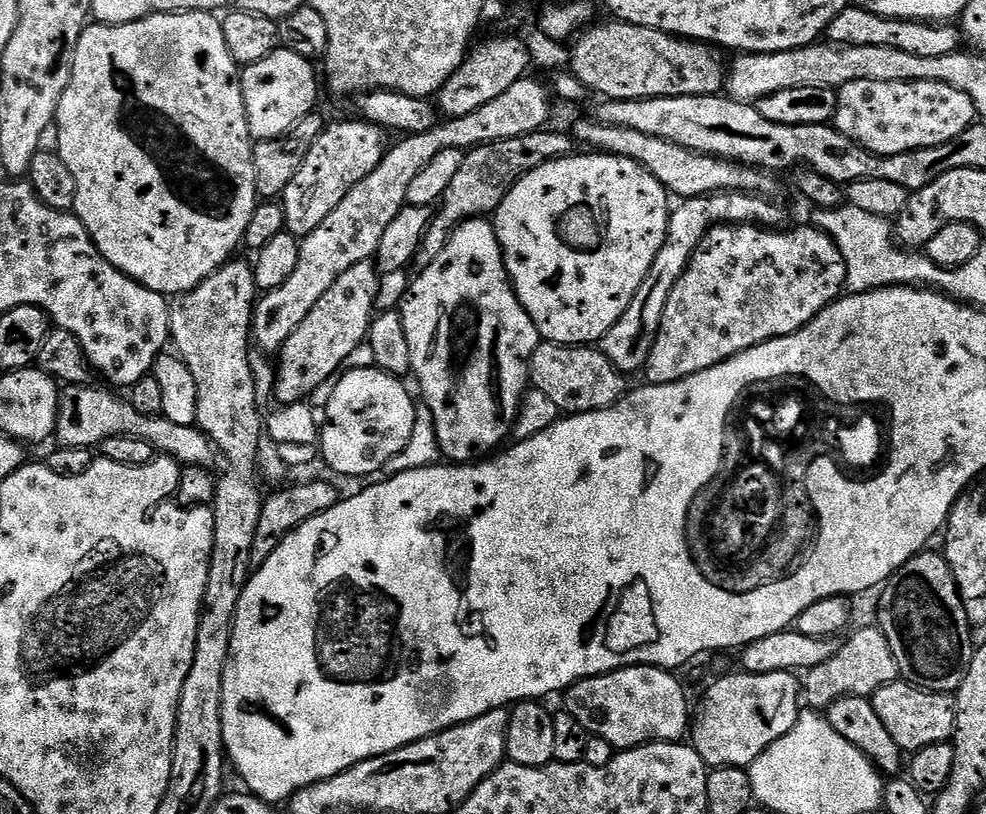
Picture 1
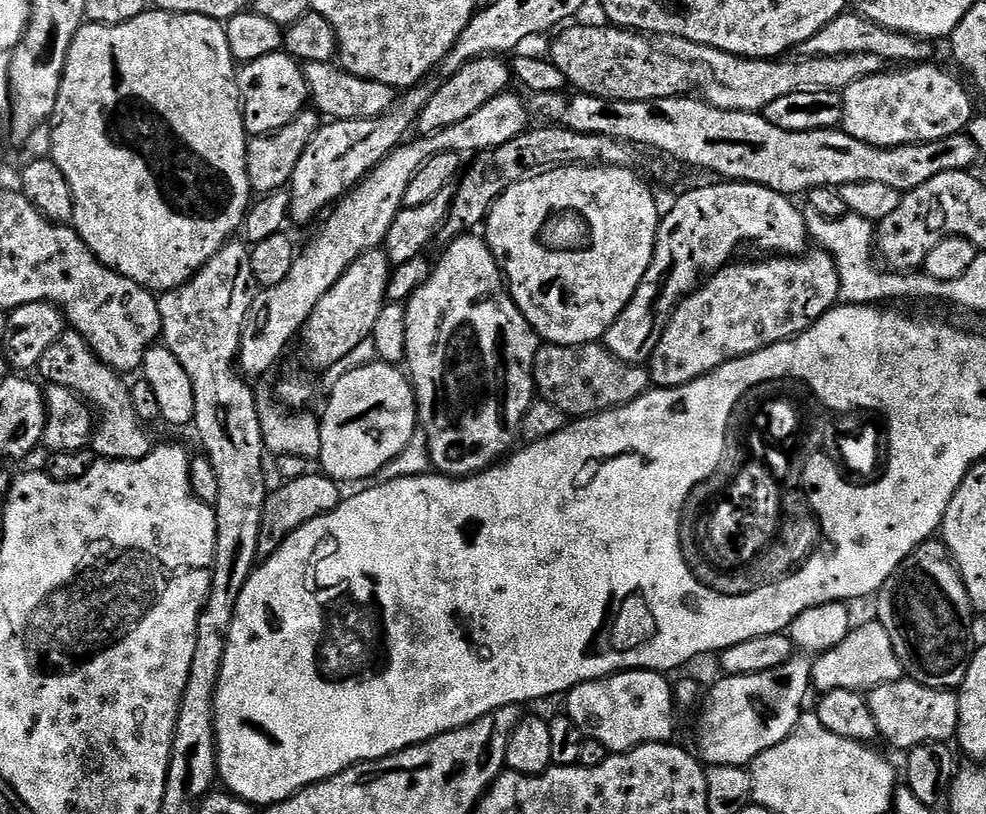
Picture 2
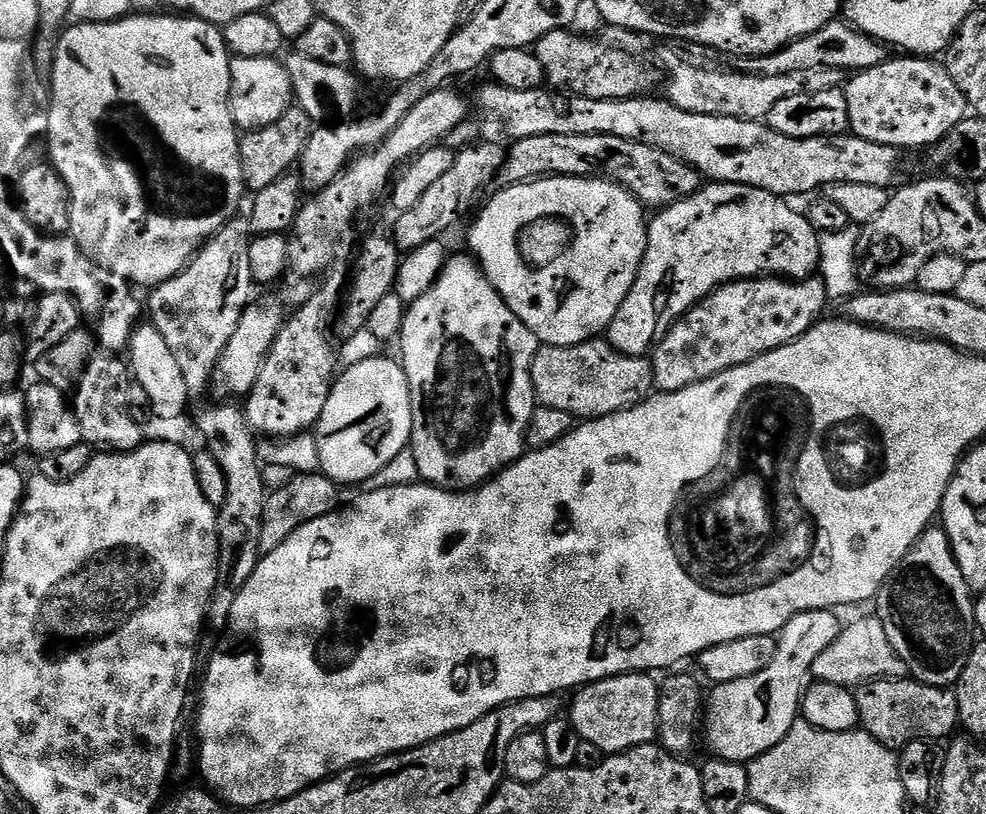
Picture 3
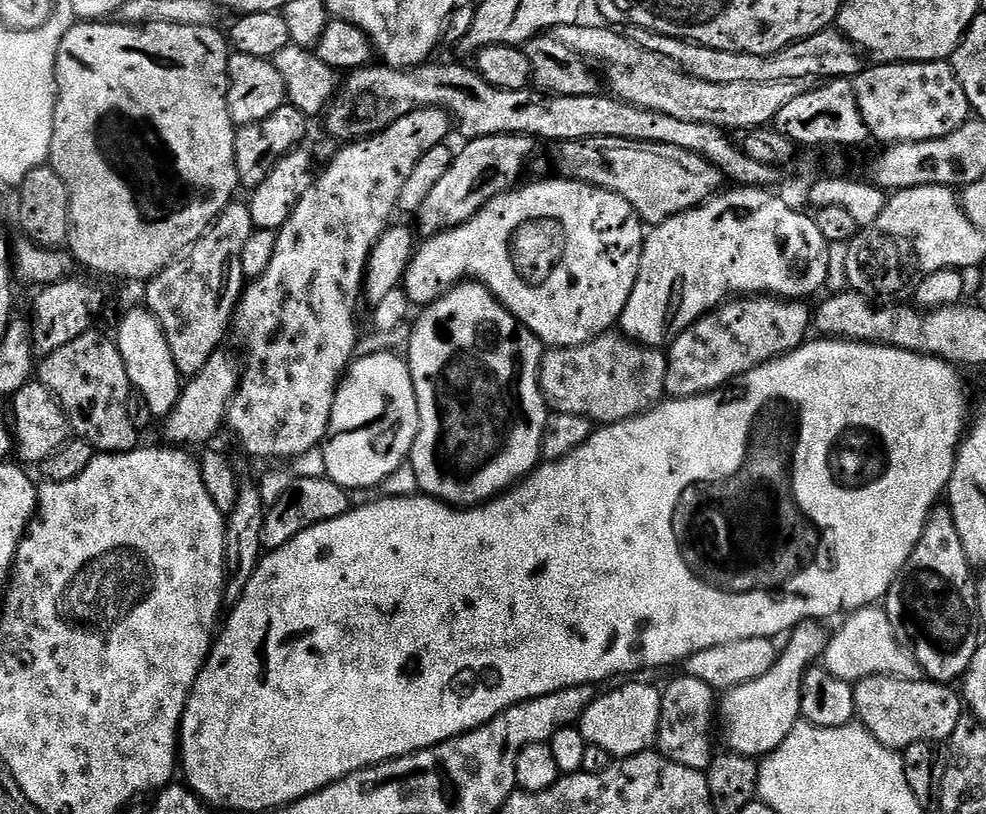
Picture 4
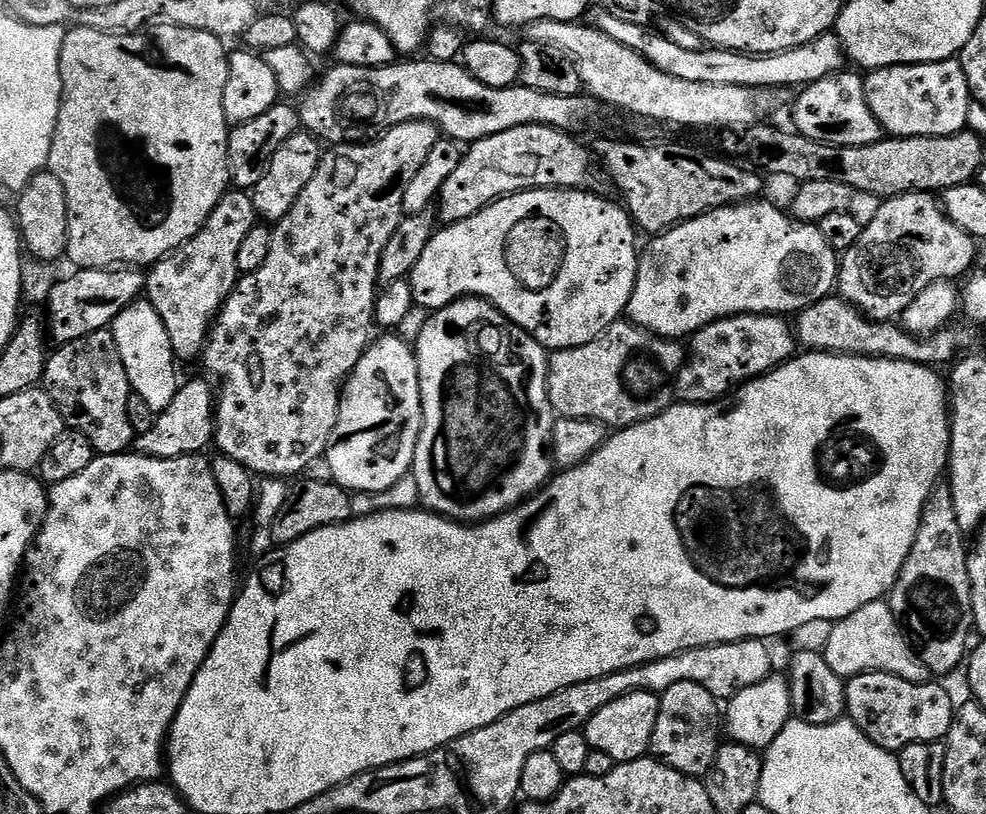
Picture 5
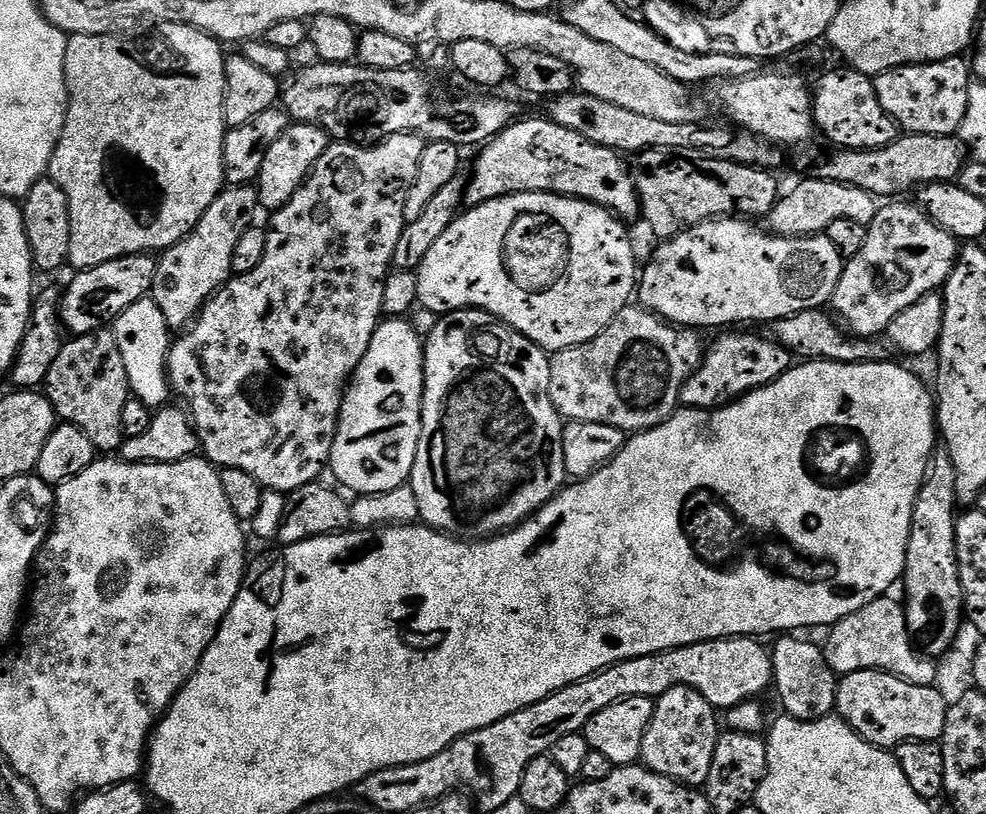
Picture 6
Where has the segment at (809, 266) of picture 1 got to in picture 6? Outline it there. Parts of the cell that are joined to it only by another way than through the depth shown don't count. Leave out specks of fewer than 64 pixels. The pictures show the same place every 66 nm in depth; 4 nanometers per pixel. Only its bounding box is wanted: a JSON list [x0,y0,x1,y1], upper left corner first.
[680,330,794,408]

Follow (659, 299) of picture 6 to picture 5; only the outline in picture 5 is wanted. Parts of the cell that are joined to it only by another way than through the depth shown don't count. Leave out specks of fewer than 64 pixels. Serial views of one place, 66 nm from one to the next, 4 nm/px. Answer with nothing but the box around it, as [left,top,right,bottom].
[626,198,838,341]

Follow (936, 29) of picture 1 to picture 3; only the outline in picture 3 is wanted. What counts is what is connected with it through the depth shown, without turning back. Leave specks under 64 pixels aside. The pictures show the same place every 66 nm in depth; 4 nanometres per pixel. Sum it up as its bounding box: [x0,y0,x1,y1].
[738,18,889,76]

